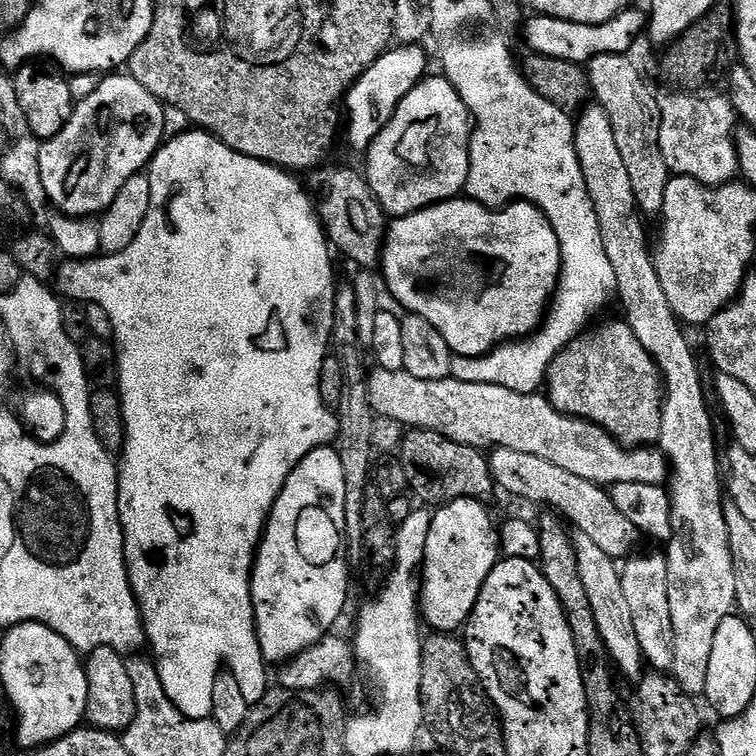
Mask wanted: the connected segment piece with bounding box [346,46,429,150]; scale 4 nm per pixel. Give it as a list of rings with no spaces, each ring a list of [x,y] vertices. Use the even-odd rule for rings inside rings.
[[[396,46],[383,52],[348,89],[346,93],[349,116],[348,140],[354,147],[360,150],[367,149],[378,133],[388,125],[402,98],[410,94],[410,90],[414,90],[414,86],[425,79],[429,71],[428,56],[420,48],[422,47]]]

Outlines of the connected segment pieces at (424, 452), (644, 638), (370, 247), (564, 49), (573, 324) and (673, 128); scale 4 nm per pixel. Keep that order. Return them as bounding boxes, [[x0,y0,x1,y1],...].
[[400,429,495,506],[620,556,674,672],[311,167,386,268],[522,7,646,66],[443,44,617,396],[659,90,740,185]]

